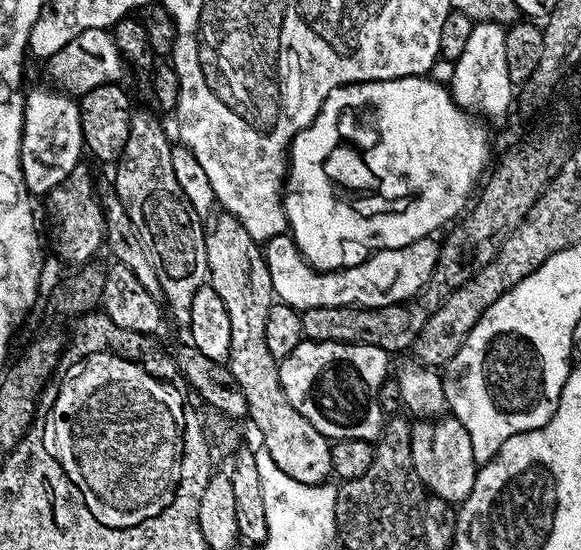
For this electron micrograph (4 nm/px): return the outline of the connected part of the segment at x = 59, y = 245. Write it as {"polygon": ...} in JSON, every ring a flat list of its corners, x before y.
{"polygon":[[81,162,66,174,66,178,47,193,46,201,52,207,56,219,56,252,68,264,81,266,93,259,95,252,105,247,104,214,100,204,97,181,92,181,92,172]]}

